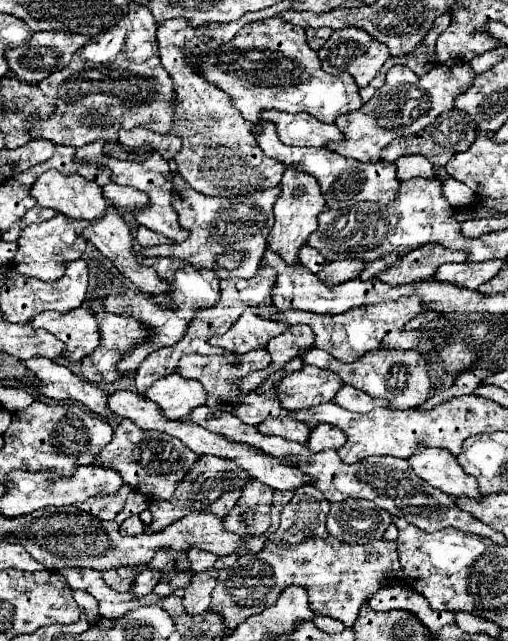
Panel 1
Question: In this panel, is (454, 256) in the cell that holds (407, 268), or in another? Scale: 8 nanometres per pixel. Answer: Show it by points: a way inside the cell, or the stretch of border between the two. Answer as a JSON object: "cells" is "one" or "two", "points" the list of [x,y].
{"cells":"one","points":[[431,264]]}

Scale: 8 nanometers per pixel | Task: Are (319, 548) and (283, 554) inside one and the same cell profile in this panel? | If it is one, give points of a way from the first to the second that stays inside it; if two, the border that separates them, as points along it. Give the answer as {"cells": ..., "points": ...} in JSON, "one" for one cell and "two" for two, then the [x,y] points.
{"cells":"one","points":[[301,552]]}

